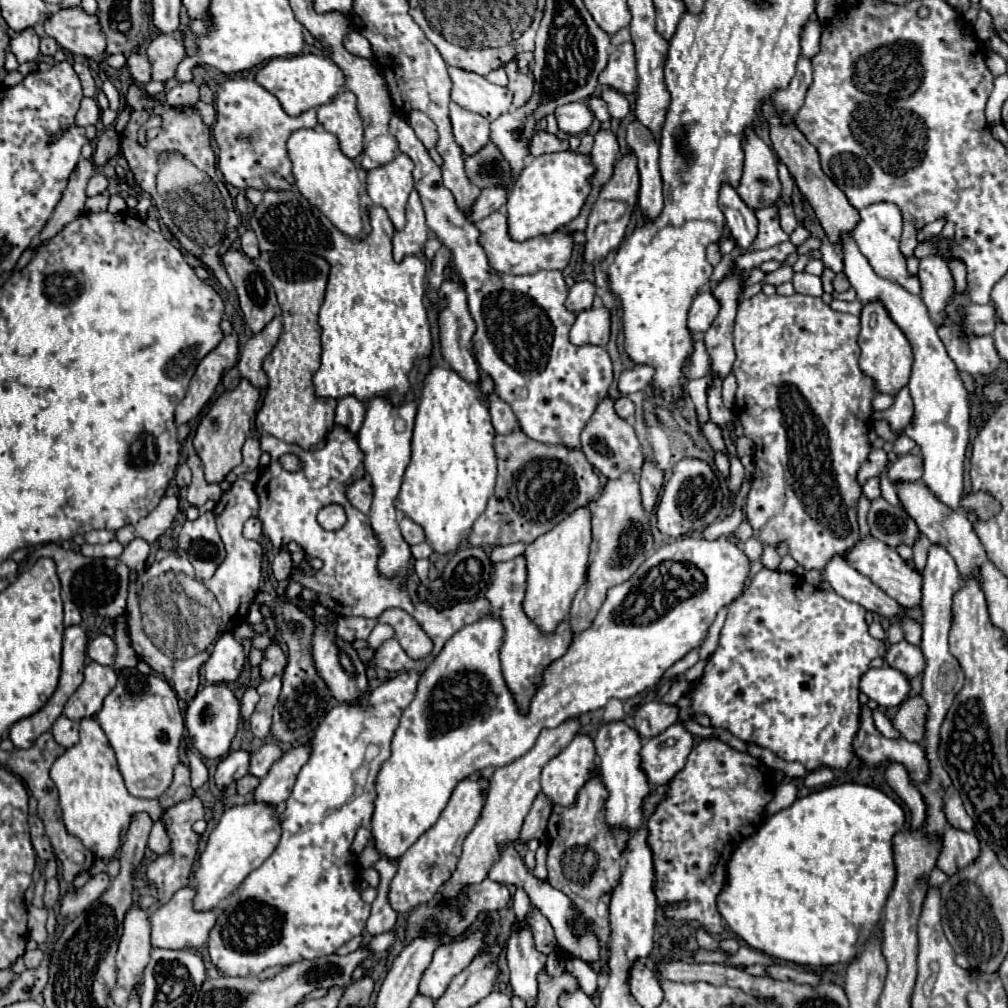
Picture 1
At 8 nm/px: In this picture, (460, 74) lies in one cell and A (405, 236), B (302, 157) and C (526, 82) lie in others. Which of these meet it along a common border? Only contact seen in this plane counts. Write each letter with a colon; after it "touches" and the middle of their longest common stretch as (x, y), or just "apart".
A: apart
B: apart
C: touches (512, 94)

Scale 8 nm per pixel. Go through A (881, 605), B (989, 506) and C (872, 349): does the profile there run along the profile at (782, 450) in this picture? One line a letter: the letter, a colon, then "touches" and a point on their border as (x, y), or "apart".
A: touches (830, 560)
B: apart
C: touches (859, 356)

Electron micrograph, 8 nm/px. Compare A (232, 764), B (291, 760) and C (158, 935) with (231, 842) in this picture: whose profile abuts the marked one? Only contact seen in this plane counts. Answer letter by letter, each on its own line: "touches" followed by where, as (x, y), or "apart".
A: apart
B: touches (267, 802)
C: touches (197, 908)

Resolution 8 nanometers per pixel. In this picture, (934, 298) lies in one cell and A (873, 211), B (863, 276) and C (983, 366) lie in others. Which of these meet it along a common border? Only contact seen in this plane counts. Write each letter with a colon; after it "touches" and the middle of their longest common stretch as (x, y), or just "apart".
A: touches (920, 284)
B: touches (928, 310)
C: touches (945, 306)

